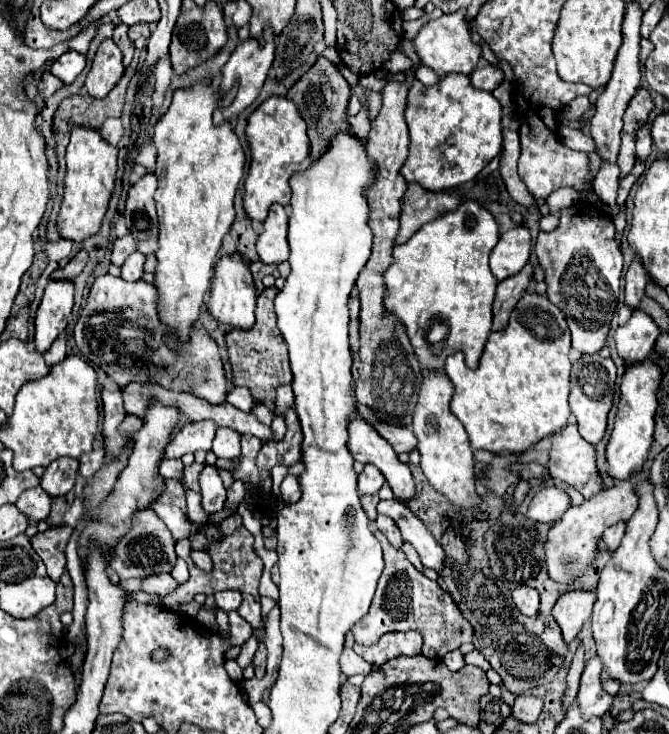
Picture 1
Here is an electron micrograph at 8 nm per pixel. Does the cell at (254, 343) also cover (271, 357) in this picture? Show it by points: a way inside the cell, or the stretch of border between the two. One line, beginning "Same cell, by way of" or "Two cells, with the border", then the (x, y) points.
Same cell, by way of (271, 347)

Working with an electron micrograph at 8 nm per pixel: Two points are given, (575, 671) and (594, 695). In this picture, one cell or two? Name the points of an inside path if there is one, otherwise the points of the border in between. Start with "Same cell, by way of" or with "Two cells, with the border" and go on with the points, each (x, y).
Two cells, with the border (575, 704), (575, 698), (577, 698), (579, 691), (579, 682), (581, 681), (583, 670), (585, 669), (585, 663)

